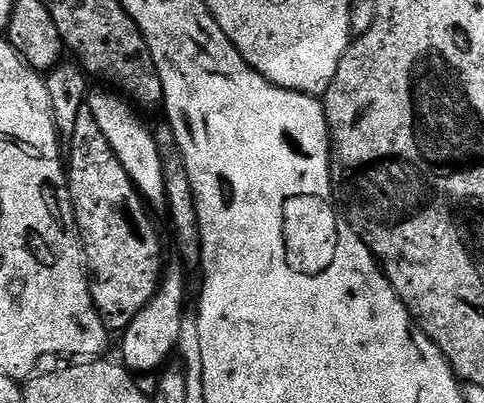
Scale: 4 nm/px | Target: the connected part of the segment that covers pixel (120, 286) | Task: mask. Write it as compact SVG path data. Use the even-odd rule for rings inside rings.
M87 108L78 111L70 148L72 150L69 153L67 150L66 153L68 190L72 196L72 210L76 216L76 230L80 232L80 244L84 247L92 298L107 329L123 331L132 322L134 315L138 315L138 311L142 311L142 307L150 303L150 299L156 294L156 288L160 286L166 264L164 245L160 242L160 233L152 222L153 214L148 205L140 197L134 183L130 183L130 175L126 175L122 163L118 163L118 155L114 155L110 143L106 143L106 135L102 135L94 115L90 115Z

